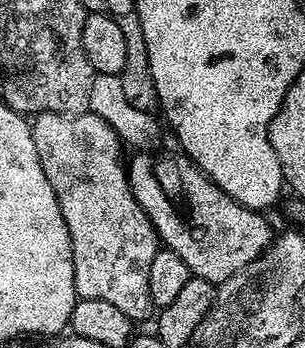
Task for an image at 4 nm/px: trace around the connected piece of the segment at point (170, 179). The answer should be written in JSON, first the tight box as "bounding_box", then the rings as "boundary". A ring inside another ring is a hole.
{"bounding_box":[128,151,275,283],"boundary":[[[137,151],[128,158],[129,186],[135,195],[135,199],[143,207],[143,211],[151,219],[155,227],[160,244],[166,249],[175,251],[187,263],[190,274],[199,279],[207,279],[214,283],[220,283],[231,279],[243,267],[255,263],[265,250],[273,244],[275,230],[269,226],[269,221],[264,212],[243,207],[231,195],[224,193],[210,179],[206,177],[188,157],[153,157],[152,152]]]}

